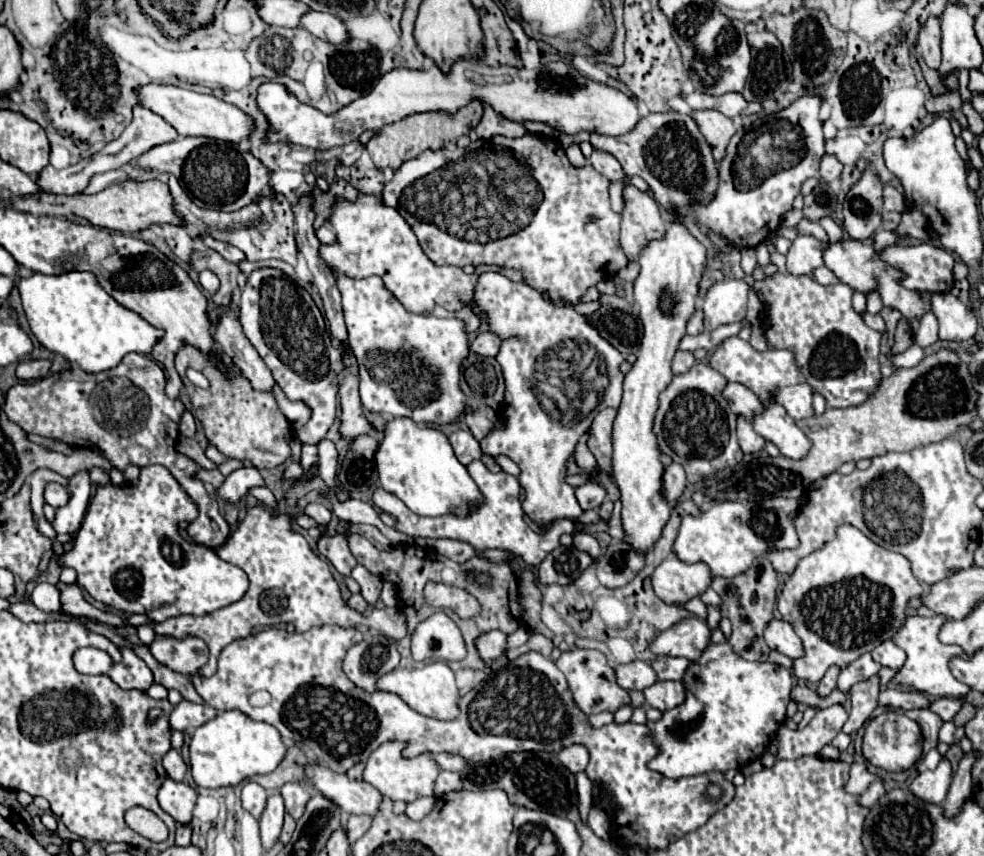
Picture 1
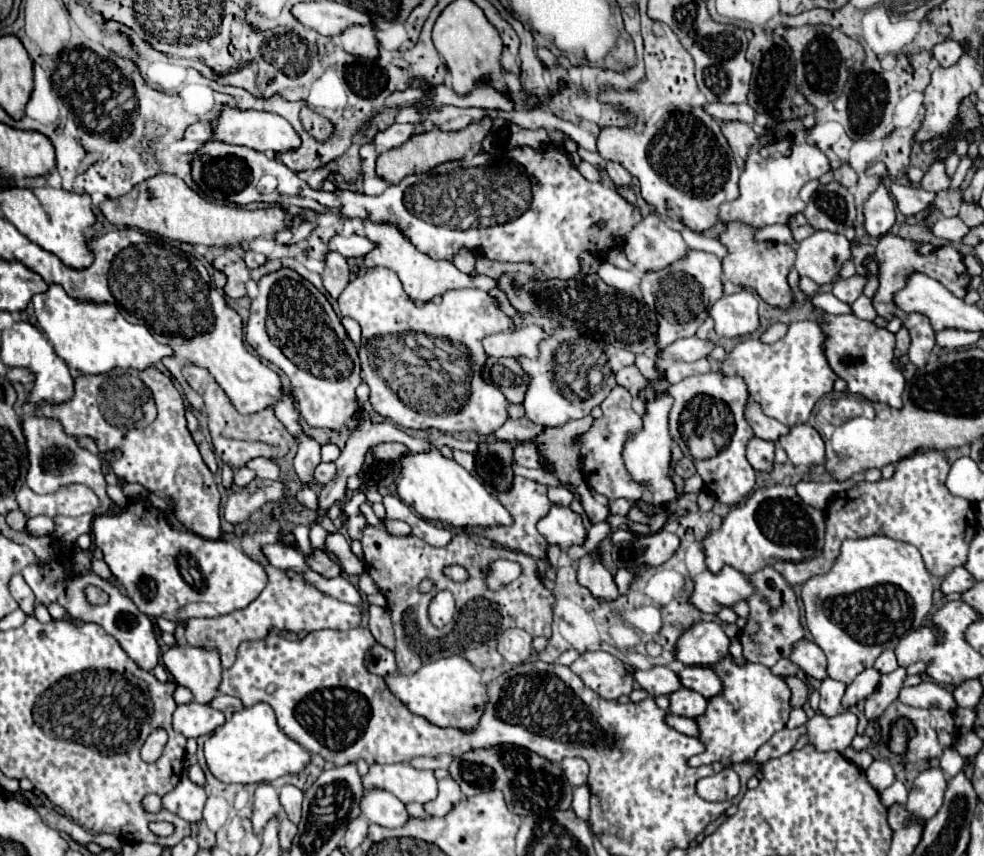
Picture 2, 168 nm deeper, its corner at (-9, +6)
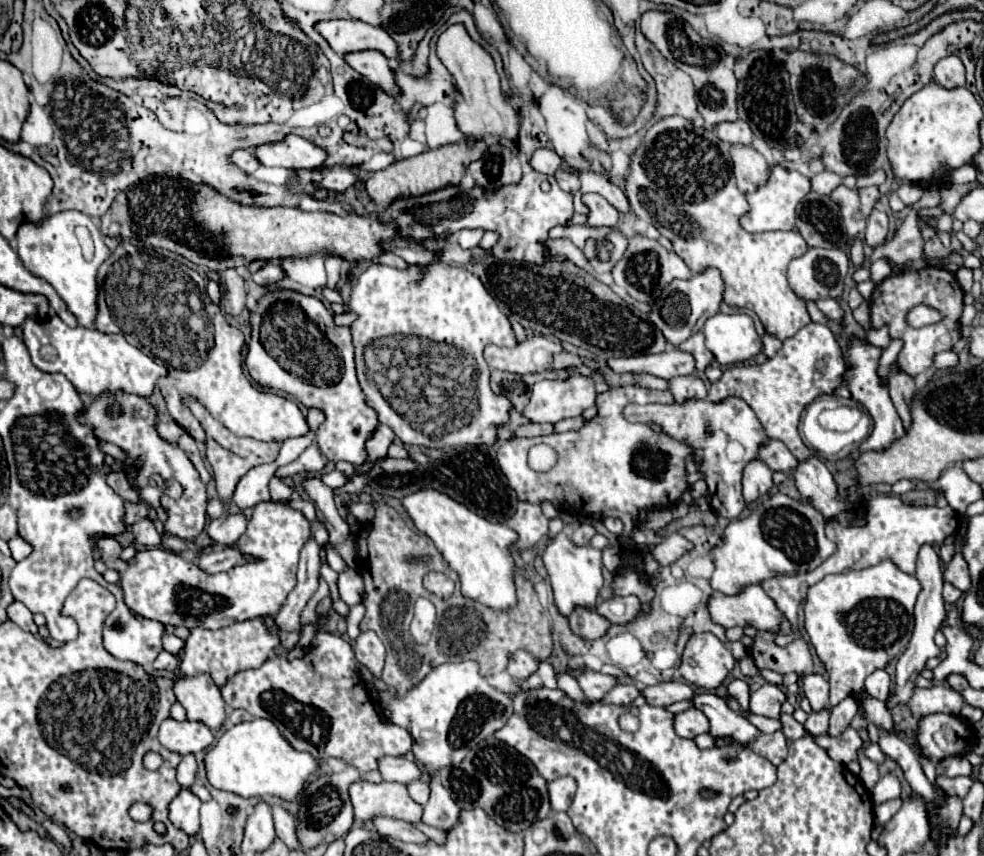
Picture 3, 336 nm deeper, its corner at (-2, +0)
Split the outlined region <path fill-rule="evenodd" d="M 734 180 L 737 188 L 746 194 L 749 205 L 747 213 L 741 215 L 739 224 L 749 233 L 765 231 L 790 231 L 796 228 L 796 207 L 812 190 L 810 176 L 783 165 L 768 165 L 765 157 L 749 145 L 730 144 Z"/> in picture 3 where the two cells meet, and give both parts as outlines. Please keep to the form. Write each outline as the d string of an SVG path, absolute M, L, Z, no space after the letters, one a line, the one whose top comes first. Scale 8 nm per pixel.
M730 144L730 155L734 180L736 180L737 188L744 194L754 191L757 186L766 182L769 173L768 163L751 144Z
M779 164L768 166L769 173L766 182L746 194L749 210L741 215L739 224L749 233L794 230L796 228L796 207L801 199L804 199L812 190L810 176Z

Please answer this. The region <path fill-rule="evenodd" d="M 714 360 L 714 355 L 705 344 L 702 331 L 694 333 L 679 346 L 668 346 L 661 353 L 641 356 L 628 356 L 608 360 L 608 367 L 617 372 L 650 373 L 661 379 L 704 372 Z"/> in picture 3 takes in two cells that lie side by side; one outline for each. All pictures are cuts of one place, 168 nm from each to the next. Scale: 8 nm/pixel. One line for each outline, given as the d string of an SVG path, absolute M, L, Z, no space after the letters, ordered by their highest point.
M702 331L694 333L689 339L678 346L681 351L691 353L696 362L696 371L704 372L708 365L714 360L714 355L705 344L705 336Z
M668 346L661 353L641 356L628 356L608 360L608 367L617 372L650 373L661 379L695 374L696 362L691 353L681 351L678 346Z

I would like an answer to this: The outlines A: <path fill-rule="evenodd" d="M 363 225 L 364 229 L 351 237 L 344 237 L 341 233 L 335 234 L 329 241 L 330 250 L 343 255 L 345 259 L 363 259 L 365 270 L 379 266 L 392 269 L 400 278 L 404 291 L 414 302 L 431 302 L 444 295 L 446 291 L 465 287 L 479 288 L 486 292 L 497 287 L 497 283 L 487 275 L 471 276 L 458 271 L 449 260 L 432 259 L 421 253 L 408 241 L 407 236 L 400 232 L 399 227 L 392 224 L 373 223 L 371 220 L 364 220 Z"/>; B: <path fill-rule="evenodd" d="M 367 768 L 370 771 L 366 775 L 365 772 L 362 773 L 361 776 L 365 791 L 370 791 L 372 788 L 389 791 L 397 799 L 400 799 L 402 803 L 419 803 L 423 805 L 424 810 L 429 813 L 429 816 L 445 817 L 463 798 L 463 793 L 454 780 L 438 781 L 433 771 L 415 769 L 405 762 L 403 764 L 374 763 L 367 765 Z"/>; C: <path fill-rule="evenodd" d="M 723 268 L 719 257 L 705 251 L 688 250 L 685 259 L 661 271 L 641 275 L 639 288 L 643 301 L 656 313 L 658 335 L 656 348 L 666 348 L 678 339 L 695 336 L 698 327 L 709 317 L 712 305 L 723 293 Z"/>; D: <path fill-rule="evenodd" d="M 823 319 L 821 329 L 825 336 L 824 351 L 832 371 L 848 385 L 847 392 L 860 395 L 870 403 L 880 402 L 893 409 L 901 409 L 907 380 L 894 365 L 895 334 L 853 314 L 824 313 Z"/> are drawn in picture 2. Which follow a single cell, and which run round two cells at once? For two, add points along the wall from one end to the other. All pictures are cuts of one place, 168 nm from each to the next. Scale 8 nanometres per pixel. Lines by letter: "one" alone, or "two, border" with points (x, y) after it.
A: two, border (358, 234), (369, 238), (375, 244), (363, 258)
B: two, border (438, 781), (436, 783), (436, 795), (423, 806)
C: one
D: one

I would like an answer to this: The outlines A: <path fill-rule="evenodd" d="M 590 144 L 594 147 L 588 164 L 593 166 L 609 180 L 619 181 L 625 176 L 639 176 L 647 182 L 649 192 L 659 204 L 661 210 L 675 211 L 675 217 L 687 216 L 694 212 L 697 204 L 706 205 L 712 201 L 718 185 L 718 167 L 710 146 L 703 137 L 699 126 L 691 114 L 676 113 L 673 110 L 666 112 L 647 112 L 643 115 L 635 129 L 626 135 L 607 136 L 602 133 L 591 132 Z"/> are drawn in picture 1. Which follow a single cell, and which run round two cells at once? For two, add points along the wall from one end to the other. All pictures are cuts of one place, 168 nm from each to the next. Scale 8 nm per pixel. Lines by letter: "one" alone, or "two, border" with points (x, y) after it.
A: two, border (594, 149), (598, 148), (609, 152), (618, 161), (625, 175)

